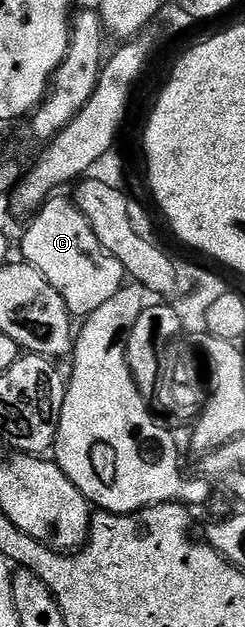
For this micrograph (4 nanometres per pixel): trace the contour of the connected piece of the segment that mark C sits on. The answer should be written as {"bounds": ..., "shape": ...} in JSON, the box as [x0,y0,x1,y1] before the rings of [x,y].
{"bounds":[22,196,125,318],"shape":[[[58,196],[30,217],[31,225],[23,232],[22,259],[45,274],[49,286],[61,294],[72,317],[85,318],[97,310],[97,306],[105,306],[105,302],[125,286],[125,273],[121,262],[97,242],[97,234],[93,234],[93,226],[89,226],[85,214],[81,214],[78,203]]]}

